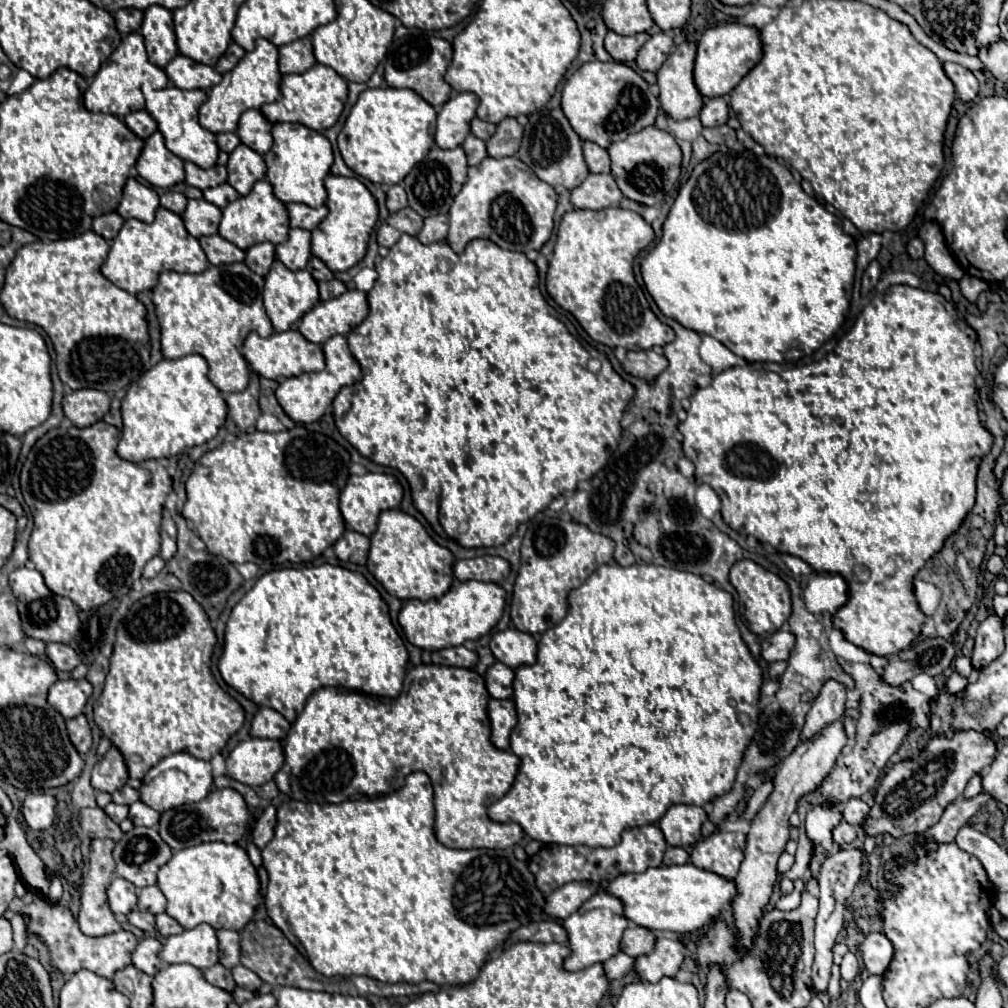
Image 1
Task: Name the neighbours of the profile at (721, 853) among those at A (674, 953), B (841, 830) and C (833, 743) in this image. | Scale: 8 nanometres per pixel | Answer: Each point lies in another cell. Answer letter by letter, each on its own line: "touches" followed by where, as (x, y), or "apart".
A: apart
B: apart
C: touches (743, 857)

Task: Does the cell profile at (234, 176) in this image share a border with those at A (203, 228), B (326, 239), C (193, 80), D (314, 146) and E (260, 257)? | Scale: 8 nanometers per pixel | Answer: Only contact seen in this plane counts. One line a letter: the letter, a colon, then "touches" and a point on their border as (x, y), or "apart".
A: apart
B: apart
C: apart
D: touches (265, 165)
E: apart

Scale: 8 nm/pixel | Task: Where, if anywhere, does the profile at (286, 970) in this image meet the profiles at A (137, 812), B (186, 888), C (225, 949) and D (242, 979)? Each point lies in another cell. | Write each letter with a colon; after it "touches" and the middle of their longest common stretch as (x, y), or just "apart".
A: apart
B: touches (246, 925)
C: touches (239, 947)
D: touches (252, 972)

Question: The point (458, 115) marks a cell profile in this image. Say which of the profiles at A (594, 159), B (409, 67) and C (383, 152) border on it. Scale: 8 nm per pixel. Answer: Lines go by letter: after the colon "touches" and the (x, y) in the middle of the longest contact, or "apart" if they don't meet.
A: apart
B: touches (446, 101)
C: touches (434, 127)

